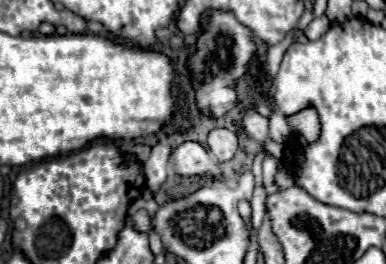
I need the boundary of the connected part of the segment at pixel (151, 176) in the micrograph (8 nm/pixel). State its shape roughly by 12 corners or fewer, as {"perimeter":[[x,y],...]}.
{"perimeter":[[152,146],[144,162],[146,186],[156,192],[168,176],[170,146]]}

